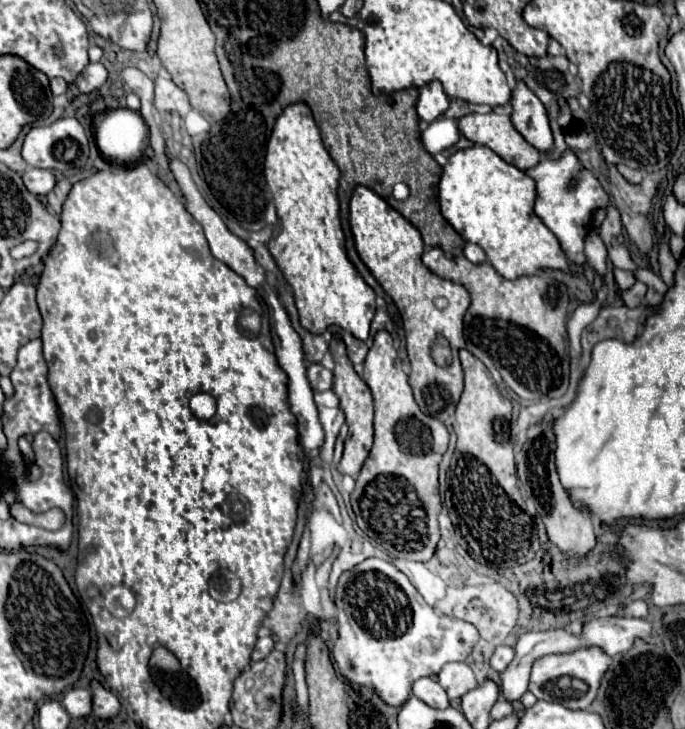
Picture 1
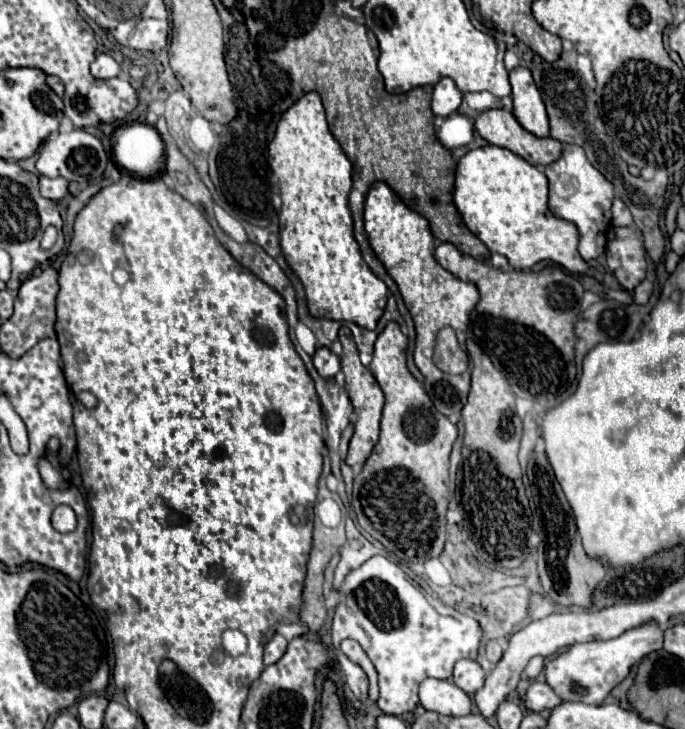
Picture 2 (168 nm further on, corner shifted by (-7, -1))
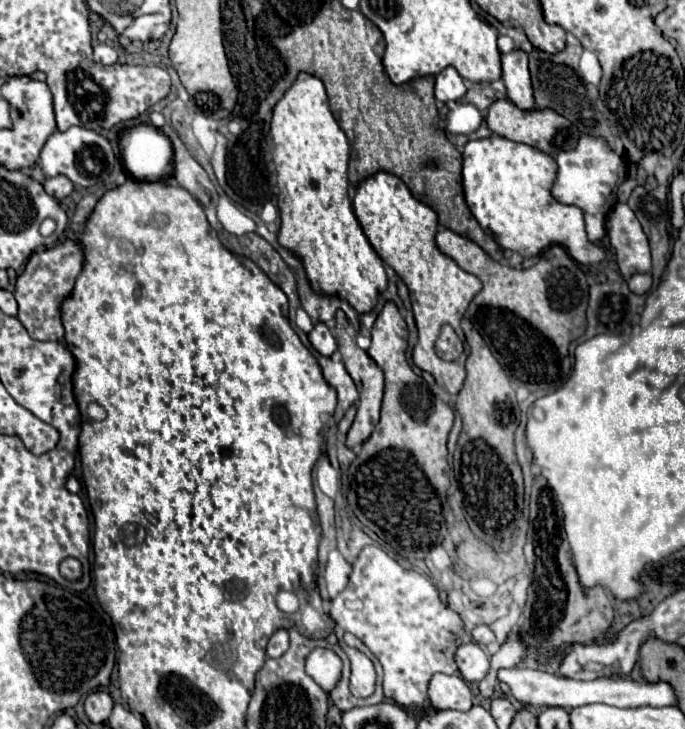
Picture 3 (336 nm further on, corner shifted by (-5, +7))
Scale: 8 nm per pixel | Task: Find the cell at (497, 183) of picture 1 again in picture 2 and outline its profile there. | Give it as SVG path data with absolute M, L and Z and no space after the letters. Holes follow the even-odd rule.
M486 144L482 148L474 148L466 152L458 166L456 166L456 184L454 184L454 204L470 232L478 236L490 252L498 252L508 258L508 264L512 270L530 270L536 262L550 260L554 264L560 264L572 274L584 274L588 270L588 264L578 254L578 230L574 224L556 218L548 210L548 180L544 172L532 164L528 164L524 158L516 156L514 152Z

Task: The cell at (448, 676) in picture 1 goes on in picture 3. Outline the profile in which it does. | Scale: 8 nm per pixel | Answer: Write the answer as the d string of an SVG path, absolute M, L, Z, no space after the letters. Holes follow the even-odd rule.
M466 642L458 646L456 664L466 682L480 682L490 668L488 654L474 642Z

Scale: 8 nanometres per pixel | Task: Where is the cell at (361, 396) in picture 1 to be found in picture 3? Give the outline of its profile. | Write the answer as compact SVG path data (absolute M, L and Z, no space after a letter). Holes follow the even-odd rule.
M338 310L338 314L336 314L336 342L338 342L338 348L342 352L342 362L344 362L348 374L352 376L352 380L358 386L358 392L360 392L358 412L356 412L352 428L348 430L348 440L346 440L346 446L354 448L354 446L366 442L370 438L374 426L378 424L382 392L384 392L384 374L382 374L380 366L370 358L370 354L366 350L358 348L358 344L356 344L356 330L352 328L352 324L348 322L348 318L346 318L346 314L342 310Z

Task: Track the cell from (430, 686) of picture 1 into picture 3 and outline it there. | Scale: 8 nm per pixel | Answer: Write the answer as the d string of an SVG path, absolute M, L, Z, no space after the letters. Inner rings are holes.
M436 674L430 680L428 698L438 710L468 710L472 708L472 692L468 682L458 674Z

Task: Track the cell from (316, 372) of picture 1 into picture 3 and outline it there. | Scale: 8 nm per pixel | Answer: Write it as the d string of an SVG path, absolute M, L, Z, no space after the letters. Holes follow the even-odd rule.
M322 322L312 328L312 332L308 334L308 338L310 338L310 344L312 344L322 356L332 356L332 352L336 350L336 340L334 340L332 332L328 330L328 326L322 324Z

